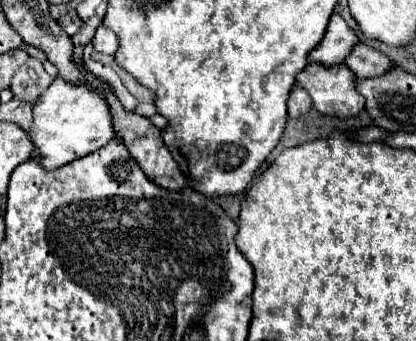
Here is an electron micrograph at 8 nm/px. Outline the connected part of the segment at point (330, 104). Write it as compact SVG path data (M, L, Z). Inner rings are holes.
M308 64L296 74L296 82L310 94L314 108L340 118L356 116L364 108L364 96L356 90L356 76L346 64Z

